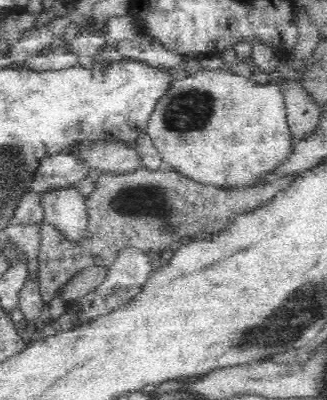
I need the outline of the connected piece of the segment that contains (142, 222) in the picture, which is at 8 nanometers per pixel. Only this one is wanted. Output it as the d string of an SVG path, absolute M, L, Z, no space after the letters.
M145 166L125 174L99 172L93 193L85 196L87 226L83 228L79 242L73 242L51 224L42 223L39 229L38 281L42 300L50 302L54 299L59 288L81 269L93 265L108 267L125 246L166 254L176 245L191 242L203 233L217 234L224 230L231 218L263 206L297 176L270 180L267 185L225 189L203 185L173 170L150 171Z

